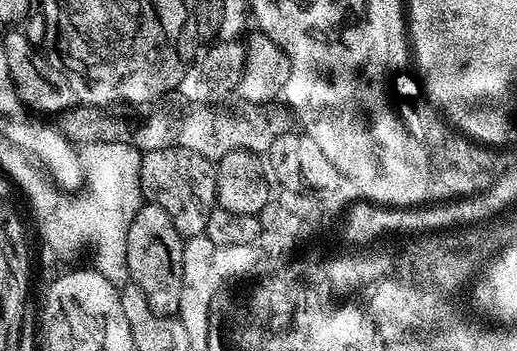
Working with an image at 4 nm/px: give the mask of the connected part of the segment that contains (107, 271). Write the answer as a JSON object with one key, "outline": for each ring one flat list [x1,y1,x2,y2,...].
{"outline":[[92,142,85,145,81,151,83,165,86,168,84,186,90,190,90,198,86,202,78,202,78,222,82,222,81,235,89,239,96,250,96,268,113,286,121,287,130,281,128,264,126,263,126,237,128,228,144,205,142,189,140,188,140,164,143,152,124,142]]}

